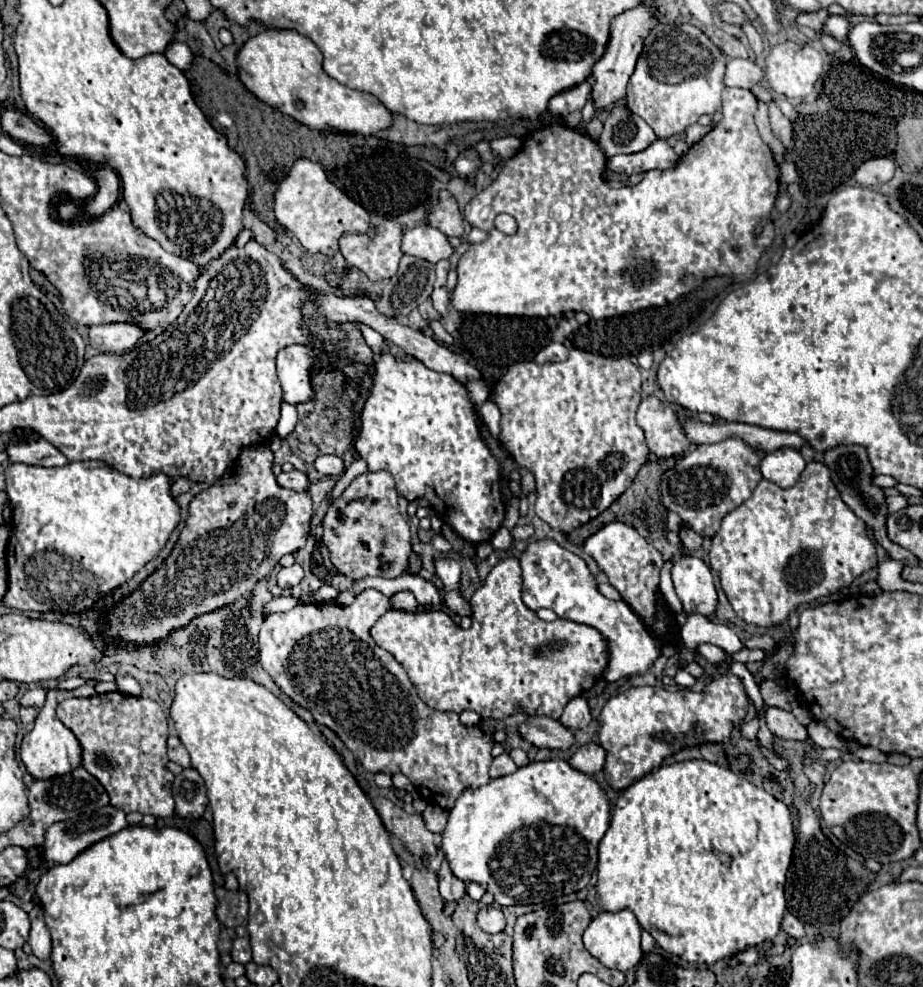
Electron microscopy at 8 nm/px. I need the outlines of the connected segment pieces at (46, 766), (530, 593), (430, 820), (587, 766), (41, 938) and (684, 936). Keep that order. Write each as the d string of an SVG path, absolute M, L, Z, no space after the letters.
M83 685L73 691L63 691L63 689L49 689L47 691L47 699L45 705L39 709L39 715L35 719L33 729L23 737L21 741L21 761L25 763L27 773L33 779L51 779L57 775L65 775L73 769L77 769L81 765L81 747L79 741L75 739L75 735L57 719L55 715L55 707L59 701L67 699L67 697L91 697L97 695L94 687Z
M539 539L523 549L519 563L523 577L521 595L523 603L531 611L547 607L553 609L561 619L591 625L605 635L605 639L609 641L609 665L603 677L607 681L619 681L621 677L639 675L647 671L659 657L655 637L645 621L625 601L611 601L603 597L597 589L595 575L579 555L567 551L553 539Z
M427 805L427 809L421 813L425 827L431 833L441 833L447 825L447 811L441 809L439 805Z
M589 741L589 743L583 743L577 747L577 751L569 759L569 763L571 763L571 767L575 767L587 775L595 775L597 771L603 769L605 757L607 757L605 749L599 743Z
M35 905L31 909L29 917L31 917L29 945L33 949L33 955L37 955L39 959L49 959L49 955L51 955L51 935L49 935L45 921L43 921L43 909L39 905Z
M691 759L691 761L679 761L671 765L663 765L659 769L653 769L651 773L637 779L633 785L629 785L623 795L617 799L613 817L609 823L607 833L603 835L599 843L599 865L597 865L597 903L603 911L617 913L621 909L631 909L639 921L639 925L671 955L681 957L689 963L705 963L711 965L719 959L727 959L739 951L745 951L749 947L761 947L761 943L773 939L779 933L781 919L787 907L785 901L785 875L791 865L795 845L795 831L791 823L791 815L785 803L769 795L765 789L749 783L747 779L733 773L729 767L709 763L705 759Z

